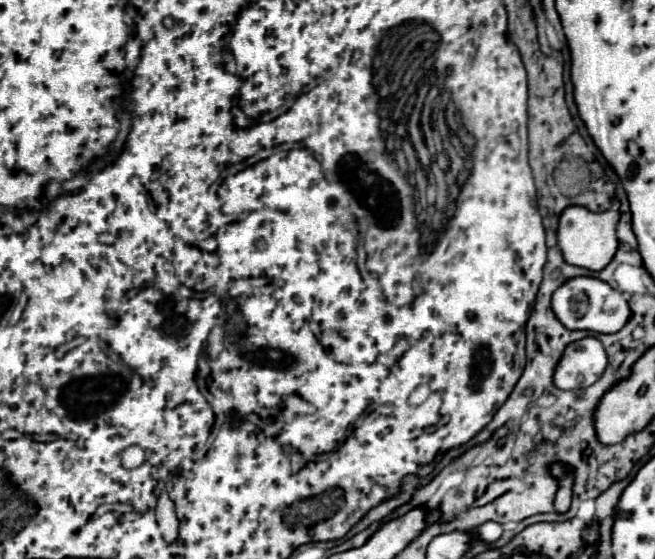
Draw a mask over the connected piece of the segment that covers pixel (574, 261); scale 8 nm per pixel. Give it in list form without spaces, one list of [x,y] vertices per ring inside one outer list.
[[[580,205],[566,207],[558,219],[558,231],[556,231],[558,247],[564,255],[564,261],[570,265],[586,267],[590,271],[604,269],[618,249],[618,239],[616,239],[618,219],[620,219],[618,205],[612,205],[612,209],[608,209],[604,213],[592,213]]]

